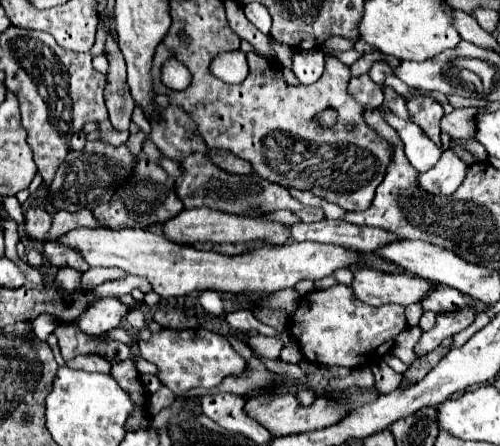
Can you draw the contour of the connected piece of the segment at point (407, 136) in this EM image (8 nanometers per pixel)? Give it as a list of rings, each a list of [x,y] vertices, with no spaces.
[[[385,105],[379,107],[383,119],[397,131],[397,135],[403,141],[403,151],[405,157],[409,159],[409,163],[419,171],[425,173],[427,169],[431,169],[441,155],[441,149],[435,147],[435,143],[431,143],[431,139],[427,139],[427,135],[421,133],[421,127],[417,127],[413,121],[401,119],[397,115],[393,115]]]

